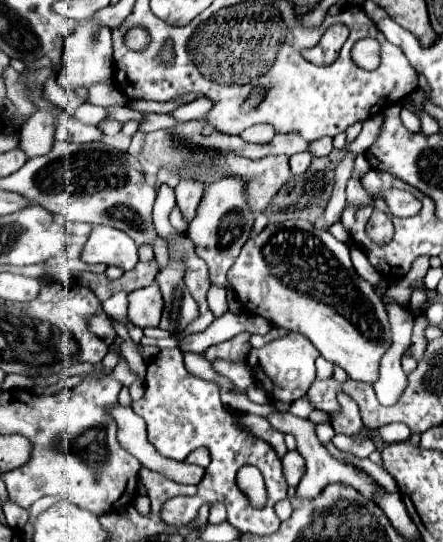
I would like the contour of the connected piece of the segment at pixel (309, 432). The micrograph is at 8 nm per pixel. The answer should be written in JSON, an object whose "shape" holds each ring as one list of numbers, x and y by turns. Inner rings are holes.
{"shape":[[269,413,265,417,275,429,283,431,283,433,293,433,297,437,297,451,303,455,303,459,307,461,307,471,305,471,305,477,301,479,301,483,297,485,297,497,299,499,315,499,321,489,325,489,327,485,331,483,345,483,345,485,351,485,355,487,359,493,363,493,365,497,369,497,371,501,377,501,377,489,381,489,381,485,371,477,367,475,365,471,359,471,355,465,347,465,347,463,341,463,337,459,333,459,329,455,329,451,321,445,321,441,317,439,315,435,315,425,307,419,301,419,301,417,295,417,291,413]]}

